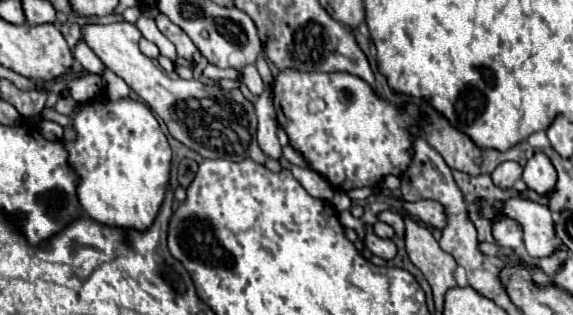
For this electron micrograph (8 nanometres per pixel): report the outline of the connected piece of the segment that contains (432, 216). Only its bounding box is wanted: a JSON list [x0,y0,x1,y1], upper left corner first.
[403,199,447,229]

